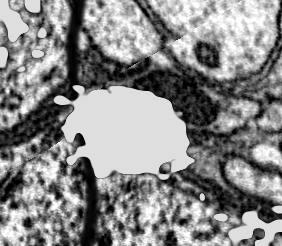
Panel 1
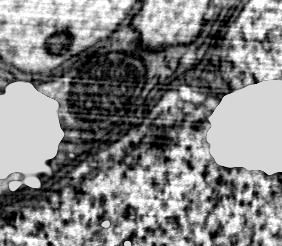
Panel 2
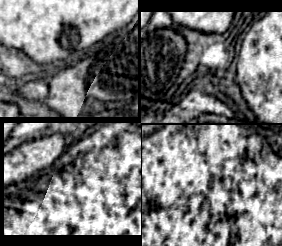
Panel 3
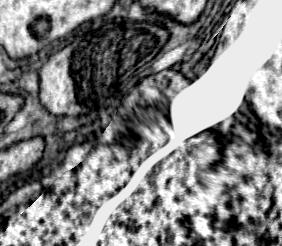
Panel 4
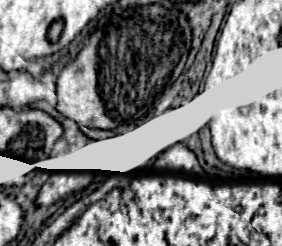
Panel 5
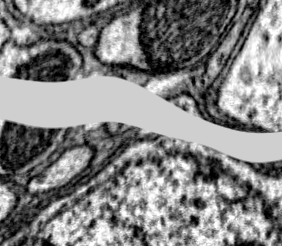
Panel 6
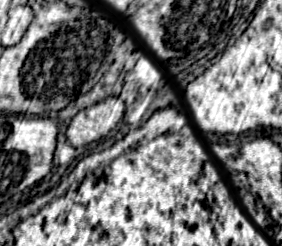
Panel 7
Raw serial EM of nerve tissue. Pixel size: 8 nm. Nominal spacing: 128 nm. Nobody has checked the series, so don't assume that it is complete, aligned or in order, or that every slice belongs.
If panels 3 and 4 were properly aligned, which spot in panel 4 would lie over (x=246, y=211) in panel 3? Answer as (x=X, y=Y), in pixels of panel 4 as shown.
(x=265, y=227)

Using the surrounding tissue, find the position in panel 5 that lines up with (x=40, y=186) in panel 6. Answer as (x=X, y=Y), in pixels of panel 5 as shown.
(x=61, y=188)

